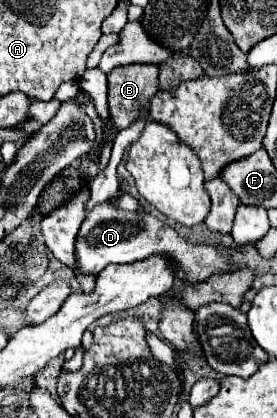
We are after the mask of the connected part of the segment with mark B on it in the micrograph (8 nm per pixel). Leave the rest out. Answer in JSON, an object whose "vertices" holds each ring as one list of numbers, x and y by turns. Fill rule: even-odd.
{"vertices":[[130,64,114,68,108,74,108,108,110,118,118,130,130,126,140,110,148,110,150,98,158,92,158,64]]}

